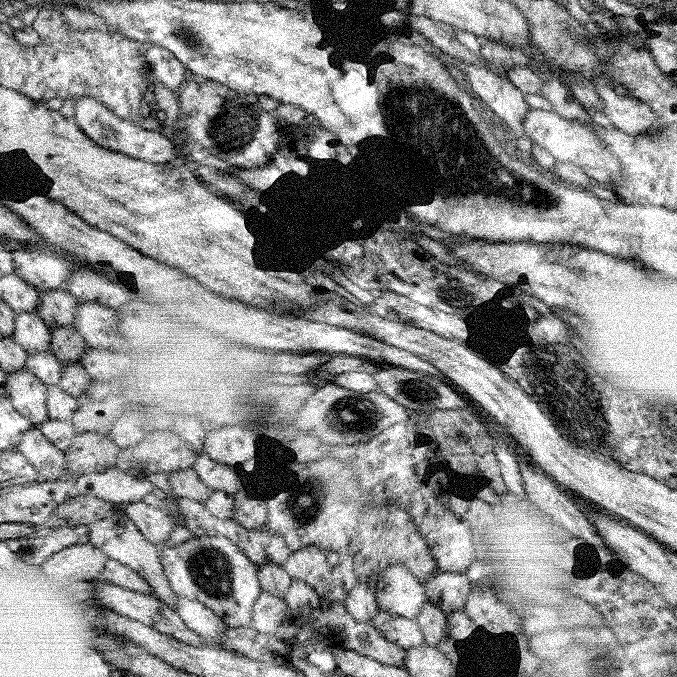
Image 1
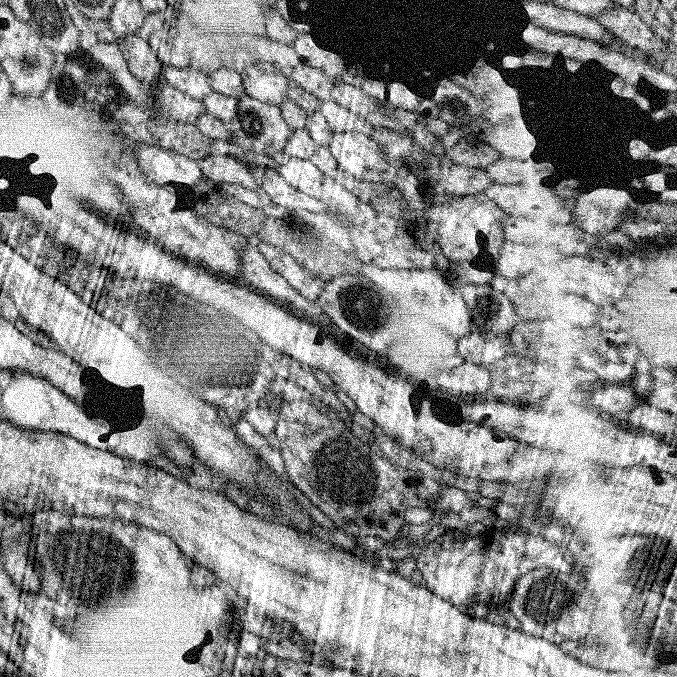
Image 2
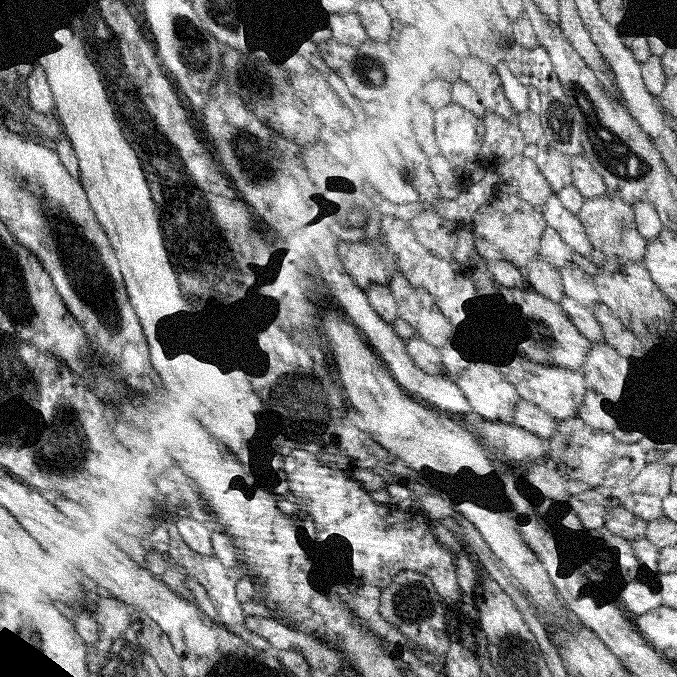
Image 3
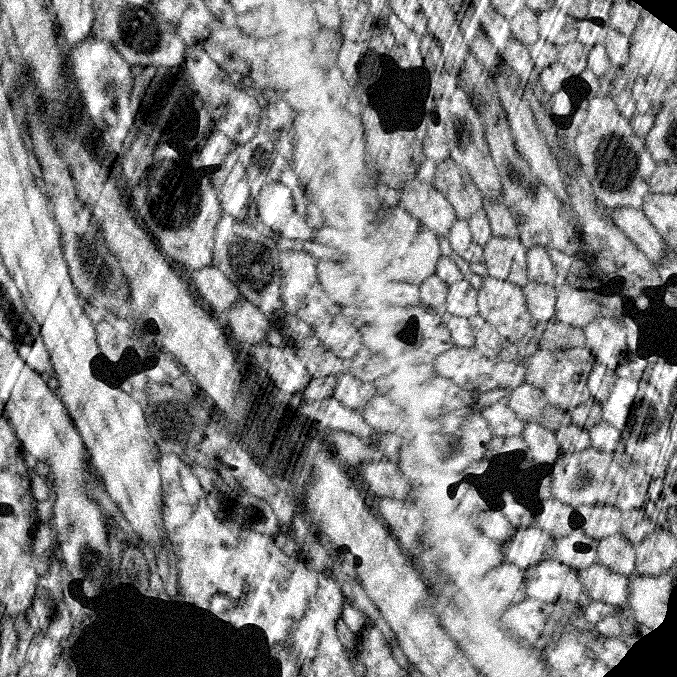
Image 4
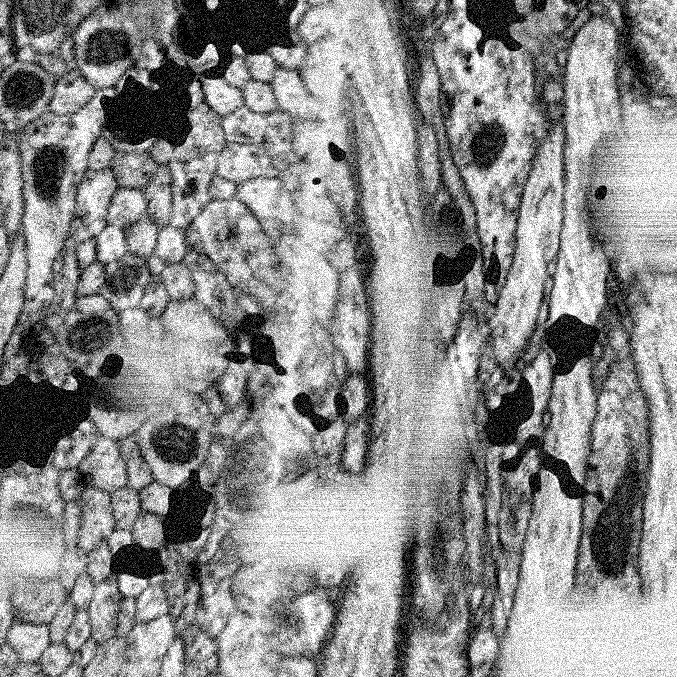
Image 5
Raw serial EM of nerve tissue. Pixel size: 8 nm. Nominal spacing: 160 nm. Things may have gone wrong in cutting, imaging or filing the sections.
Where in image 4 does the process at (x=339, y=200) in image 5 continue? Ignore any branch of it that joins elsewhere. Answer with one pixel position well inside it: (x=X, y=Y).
(x=384, y=478)

